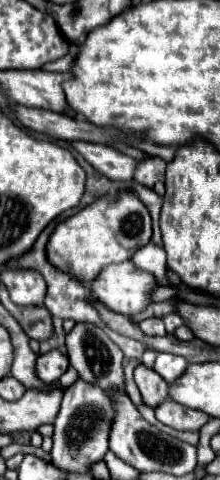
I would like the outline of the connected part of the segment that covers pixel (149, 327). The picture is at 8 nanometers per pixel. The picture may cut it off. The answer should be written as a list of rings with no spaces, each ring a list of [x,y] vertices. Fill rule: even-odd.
[[[147,318],[139,326],[141,326],[141,330],[145,334],[157,334],[157,336],[163,336],[165,334],[165,326],[163,326],[163,320],[161,318]]]

